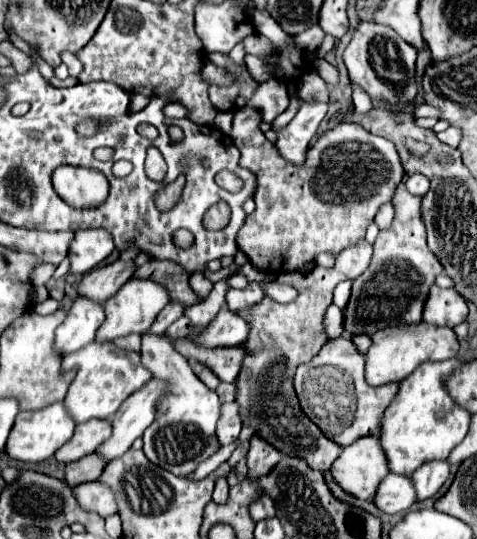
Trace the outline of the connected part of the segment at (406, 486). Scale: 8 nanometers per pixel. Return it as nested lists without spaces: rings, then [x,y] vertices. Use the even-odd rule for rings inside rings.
[[[389,473],[379,489],[373,495],[375,507],[379,507],[383,513],[403,513],[415,503],[415,491],[413,491],[413,481],[409,477],[393,475]]]

